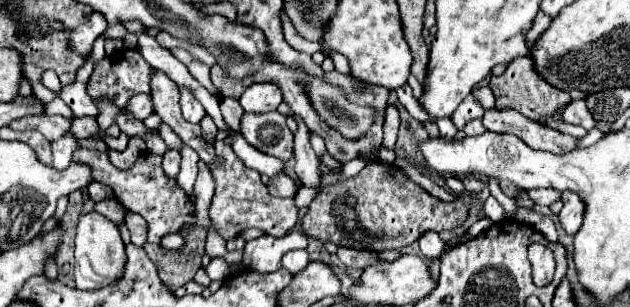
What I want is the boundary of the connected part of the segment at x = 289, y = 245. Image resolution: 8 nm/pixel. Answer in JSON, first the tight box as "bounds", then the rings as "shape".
{"bounds":[243,231,307,273],"shape":[[[291,231],[285,237],[261,235],[245,243],[243,265],[257,273],[269,273],[281,267],[281,257],[291,249],[305,249],[307,237],[303,233]]]}

